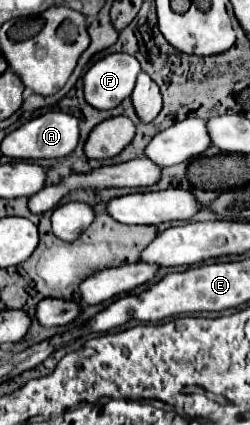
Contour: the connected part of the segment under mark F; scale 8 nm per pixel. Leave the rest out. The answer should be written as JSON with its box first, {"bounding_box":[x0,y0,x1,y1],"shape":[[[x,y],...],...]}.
{"bounding_box":[83,54,141,110],"shape":[[[107,54],[83,78],[85,100],[97,110],[119,106],[121,100],[131,96],[139,72],[141,66],[131,54]]]}

